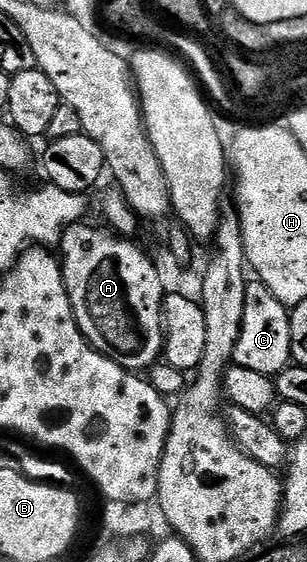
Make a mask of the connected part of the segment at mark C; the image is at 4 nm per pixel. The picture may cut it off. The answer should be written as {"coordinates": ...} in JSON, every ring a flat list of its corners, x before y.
{"coordinates":[[261,283,247,286,245,319,241,323,241,335,237,339,234,364,240,369,257,371,274,379,291,360,291,315,288,306,281,304]]}

